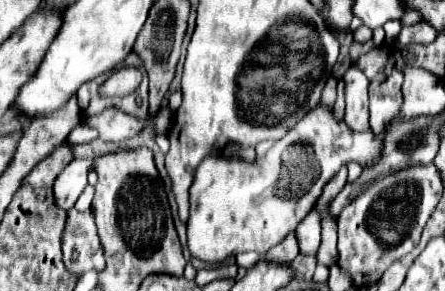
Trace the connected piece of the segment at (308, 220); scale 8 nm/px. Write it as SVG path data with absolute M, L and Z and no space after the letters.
M312 210L296 228L298 246L302 254L316 254L320 246L320 216L316 210Z

